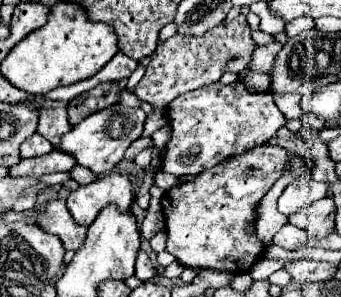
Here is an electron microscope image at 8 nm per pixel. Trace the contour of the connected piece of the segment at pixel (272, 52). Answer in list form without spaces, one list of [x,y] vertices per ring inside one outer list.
[[[272,41],[268,45],[260,45],[254,49],[254,55],[252,55],[252,65],[250,69],[252,71],[262,71],[262,73],[268,73],[272,69],[272,63],[278,55],[278,51],[282,49],[282,43],[278,41]]]

